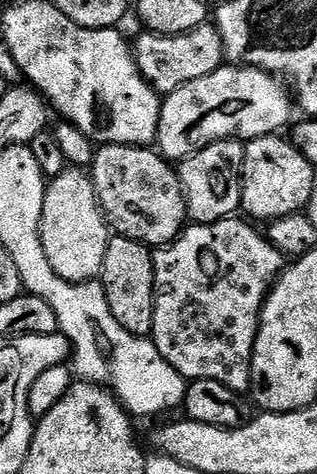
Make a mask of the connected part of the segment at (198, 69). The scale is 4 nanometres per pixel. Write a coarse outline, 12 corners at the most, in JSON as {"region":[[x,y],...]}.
{"region":[[210,22],[143,33],[133,50],[164,96],[225,63]]}

